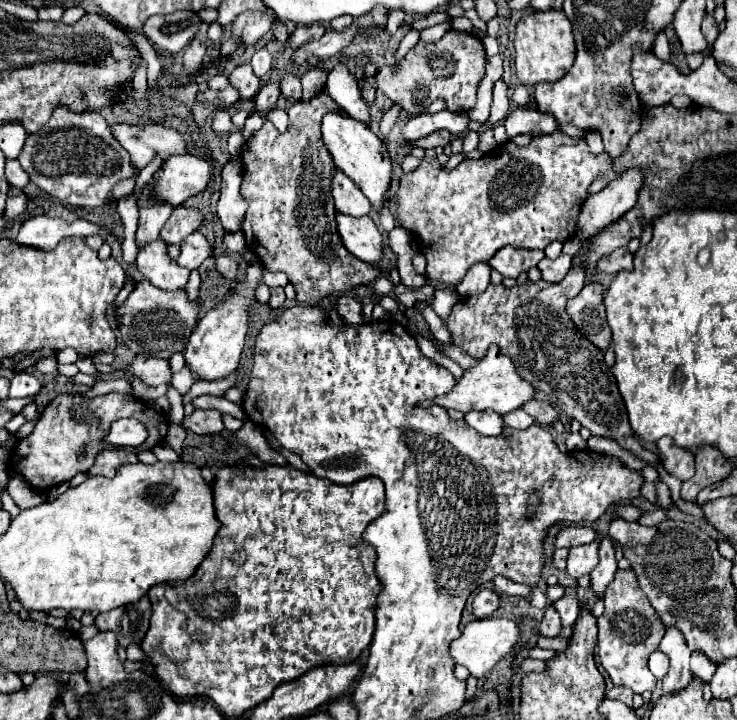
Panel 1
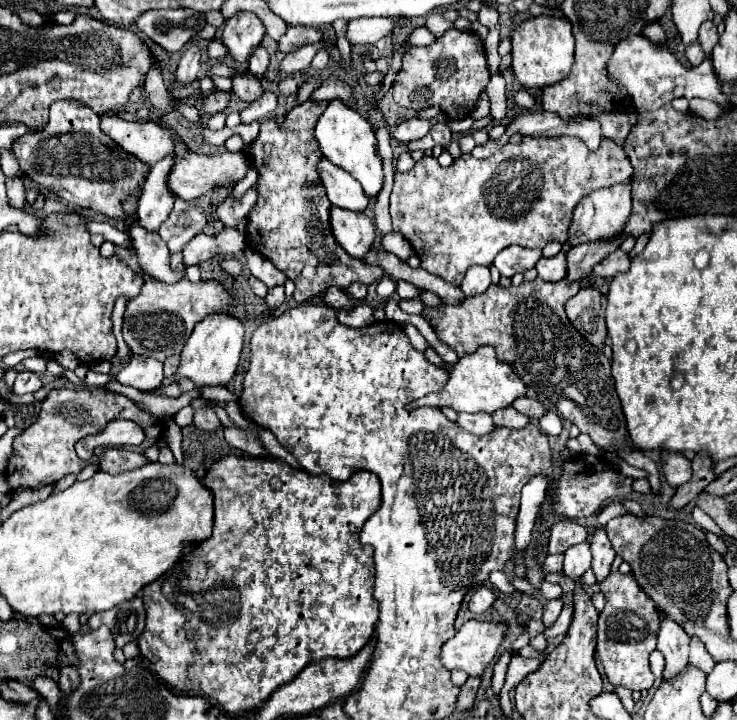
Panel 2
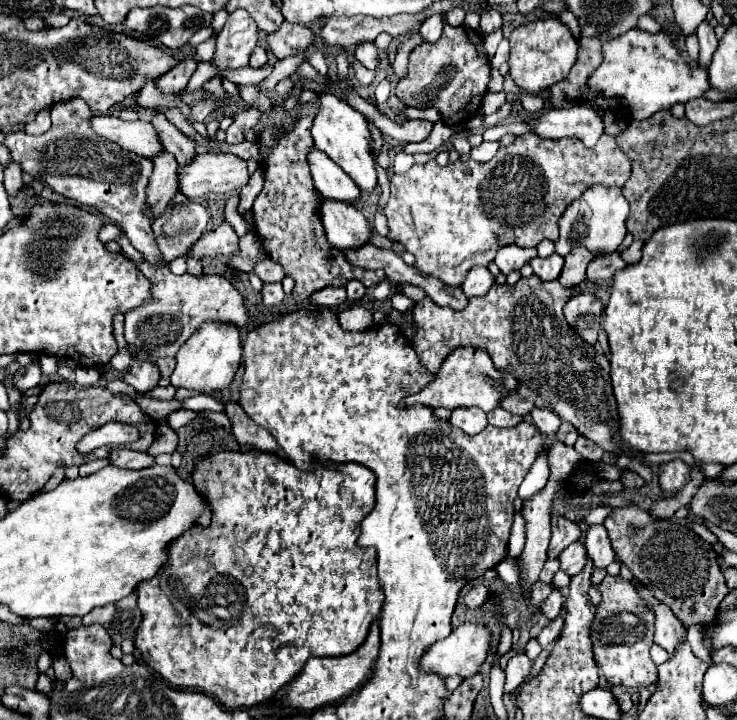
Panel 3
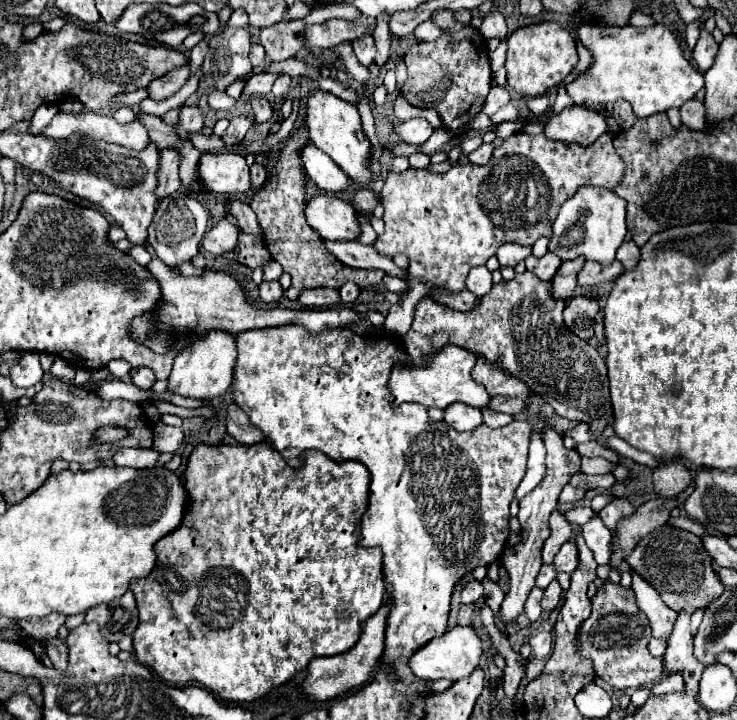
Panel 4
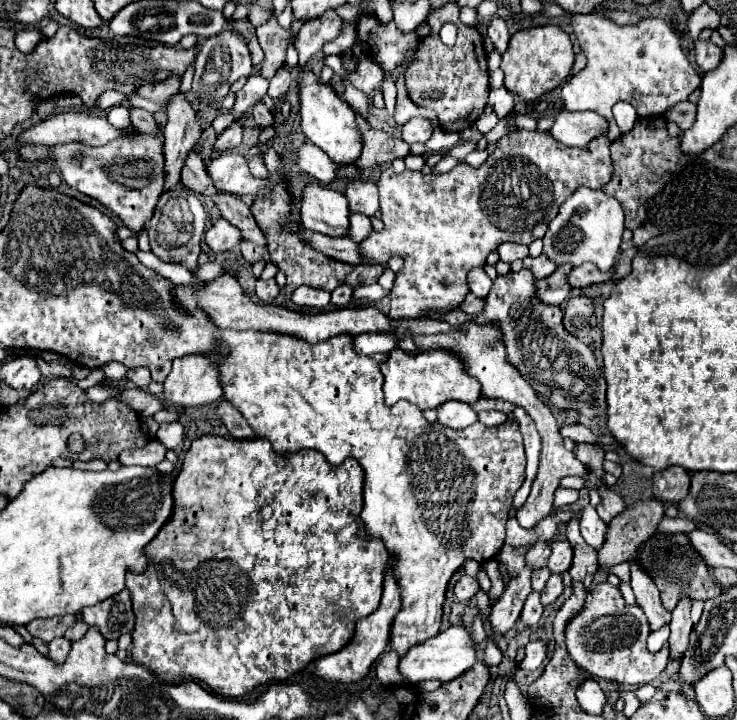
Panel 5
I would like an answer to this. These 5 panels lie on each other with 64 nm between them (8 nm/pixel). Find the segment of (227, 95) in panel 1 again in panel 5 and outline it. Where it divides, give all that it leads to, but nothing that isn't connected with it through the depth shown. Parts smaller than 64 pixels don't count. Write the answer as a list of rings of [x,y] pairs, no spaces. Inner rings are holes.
[[[178,92],[168,100],[168,122],[164,126],[164,158],[166,158],[166,188],[174,188],[180,182],[180,170],[198,140],[198,120],[190,102]]]

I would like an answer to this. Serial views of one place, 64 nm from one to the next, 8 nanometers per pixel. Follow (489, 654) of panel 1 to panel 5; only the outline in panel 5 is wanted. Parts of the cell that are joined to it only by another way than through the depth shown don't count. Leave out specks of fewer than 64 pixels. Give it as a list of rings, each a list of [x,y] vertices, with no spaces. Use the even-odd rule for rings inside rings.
[[[450,626],[446,630],[442,630],[438,636],[428,638],[422,644],[412,646],[398,664],[400,674],[406,678],[408,684],[416,684],[420,680],[440,680],[440,682],[448,682],[454,680],[456,676],[464,674],[466,670],[472,668],[472,664],[476,662],[476,650],[470,642],[468,630],[464,626]]]

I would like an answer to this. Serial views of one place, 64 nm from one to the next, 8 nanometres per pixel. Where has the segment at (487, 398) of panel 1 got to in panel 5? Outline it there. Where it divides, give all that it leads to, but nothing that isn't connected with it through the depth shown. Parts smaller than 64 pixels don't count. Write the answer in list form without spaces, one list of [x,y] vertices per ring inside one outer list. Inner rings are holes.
[[[394,348],[392,352],[388,352],[388,360],[380,364],[380,370],[384,374],[386,406],[396,404],[398,400],[408,400],[410,404],[416,404],[420,410],[426,410],[436,408],[448,400],[472,404],[480,398],[480,384],[464,372],[462,362],[454,354],[444,350],[410,354],[400,348]]]

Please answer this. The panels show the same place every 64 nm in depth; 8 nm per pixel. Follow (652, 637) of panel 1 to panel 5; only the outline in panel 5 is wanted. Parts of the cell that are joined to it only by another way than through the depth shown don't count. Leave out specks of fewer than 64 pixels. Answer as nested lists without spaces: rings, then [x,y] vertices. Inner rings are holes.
[[[600,582],[586,592],[584,608],[576,616],[572,616],[572,622],[566,624],[564,638],[566,638],[566,648],[570,658],[580,668],[588,670],[592,676],[612,678],[622,684],[642,686],[658,678],[668,664],[668,652],[664,654],[648,652],[646,648],[648,634],[650,628],[644,612],[638,606],[624,604],[618,586]]]

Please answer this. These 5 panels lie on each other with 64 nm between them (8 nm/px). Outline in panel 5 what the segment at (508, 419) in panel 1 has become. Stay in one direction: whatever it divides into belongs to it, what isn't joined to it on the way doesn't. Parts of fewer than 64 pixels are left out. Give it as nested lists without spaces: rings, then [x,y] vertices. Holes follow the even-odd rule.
[[[488,410],[488,412],[478,412],[478,420],[486,426],[496,426],[496,424],[502,424],[508,416],[504,412],[498,412],[498,410]]]

